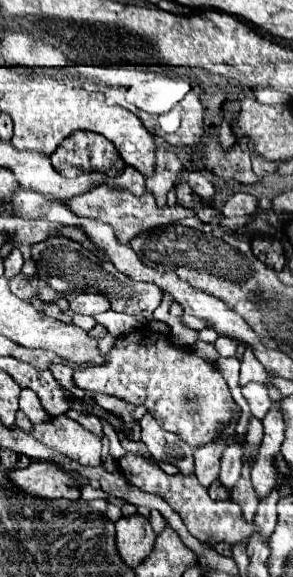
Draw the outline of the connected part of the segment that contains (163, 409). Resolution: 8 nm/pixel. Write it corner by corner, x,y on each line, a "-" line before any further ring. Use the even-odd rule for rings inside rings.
148,327
118,337
108,353
108,361
88,369
76,369
74,381
84,391
100,391
136,407
144,405
164,431
178,435
192,447
214,441
232,421
234,411
240,409
214,365
198,357
192,349
184,347
182,351
176,347
170,335
166,337

